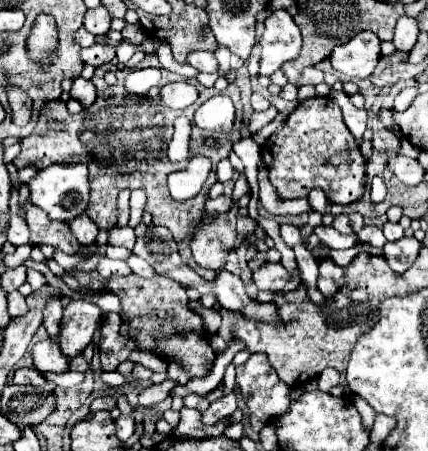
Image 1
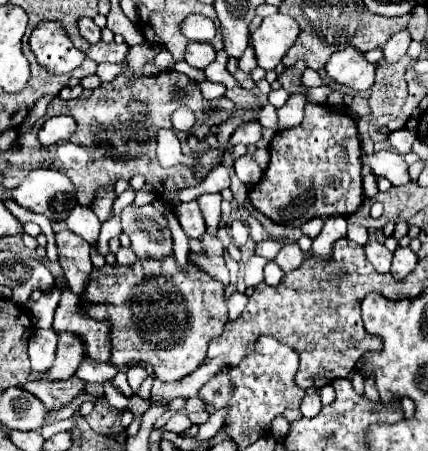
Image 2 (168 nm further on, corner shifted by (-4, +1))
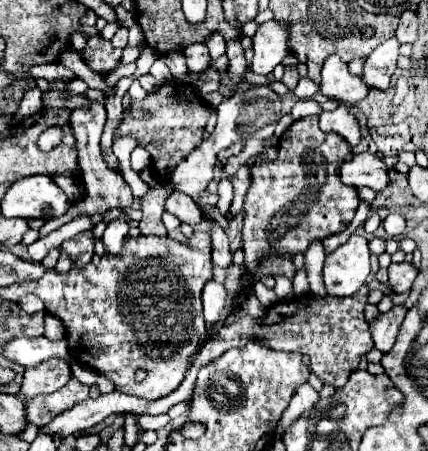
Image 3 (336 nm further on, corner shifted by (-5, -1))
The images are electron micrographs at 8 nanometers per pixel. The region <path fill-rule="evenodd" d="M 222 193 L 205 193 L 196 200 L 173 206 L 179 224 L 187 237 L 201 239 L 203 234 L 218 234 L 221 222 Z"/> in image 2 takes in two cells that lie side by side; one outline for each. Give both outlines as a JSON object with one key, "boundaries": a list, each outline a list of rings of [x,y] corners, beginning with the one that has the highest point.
{"boundaries":[[[[205,193],[196,198],[199,203],[200,212],[203,213],[206,232],[209,234],[218,234],[219,224],[221,222],[221,201],[225,196],[222,193]]],[[[196,200],[177,204],[173,206],[173,209],[187,237],[201,239],[203,234],[205,235],[206,226],[203,213],[200,212],[199,203]]]]}

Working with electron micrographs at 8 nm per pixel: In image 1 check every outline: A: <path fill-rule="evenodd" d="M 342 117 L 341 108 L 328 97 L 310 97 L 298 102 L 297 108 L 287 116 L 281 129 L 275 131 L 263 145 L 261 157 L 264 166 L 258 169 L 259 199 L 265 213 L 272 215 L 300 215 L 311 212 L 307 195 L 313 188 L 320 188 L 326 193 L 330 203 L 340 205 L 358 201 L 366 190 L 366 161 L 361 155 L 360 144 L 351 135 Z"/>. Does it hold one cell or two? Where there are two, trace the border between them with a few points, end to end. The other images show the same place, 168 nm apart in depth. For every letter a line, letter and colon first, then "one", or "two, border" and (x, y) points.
A: two, border (265, 165), (270, 183), (282, 198), (306, 198)

